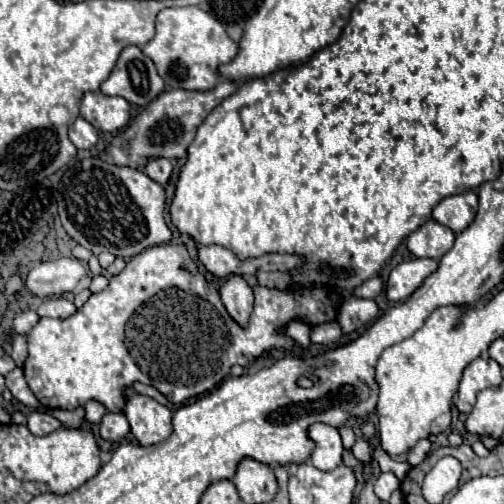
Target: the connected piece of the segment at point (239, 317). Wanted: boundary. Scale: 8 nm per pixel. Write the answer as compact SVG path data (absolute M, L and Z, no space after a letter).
M240 275L226 277L220 287L220 297L222 297L222 303L226 305L226 311L230 313L230 317L234 321L238 321L240 325L246 325L248 317L252 313L254 295L252 295L250 285L244 281L244 277L240 277Z

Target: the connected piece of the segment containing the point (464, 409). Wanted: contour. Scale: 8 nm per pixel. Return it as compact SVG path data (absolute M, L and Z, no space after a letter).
M474 359L462 375L456 395L456 407L460 413L470 413L476 403L476 395L486 387L498 387L502 383L502 367L494 359Z

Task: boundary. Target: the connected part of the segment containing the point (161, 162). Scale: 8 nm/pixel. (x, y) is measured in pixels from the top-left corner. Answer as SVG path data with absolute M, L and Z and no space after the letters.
M154 159L154 161L148 161L146 175L150 179L154 179L156 183L160 183L162 187L166 187L168 181L170 181L172 169L174 169L174 165L170 161L166 161L166 159Z

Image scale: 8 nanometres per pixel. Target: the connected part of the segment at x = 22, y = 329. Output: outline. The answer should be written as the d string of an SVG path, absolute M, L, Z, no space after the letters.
M24 311L24 313L18 313L14 317L14 325L16 325L16 333L22 333L22 335L28 335L30 329L40 321L38 313L36 311Z

